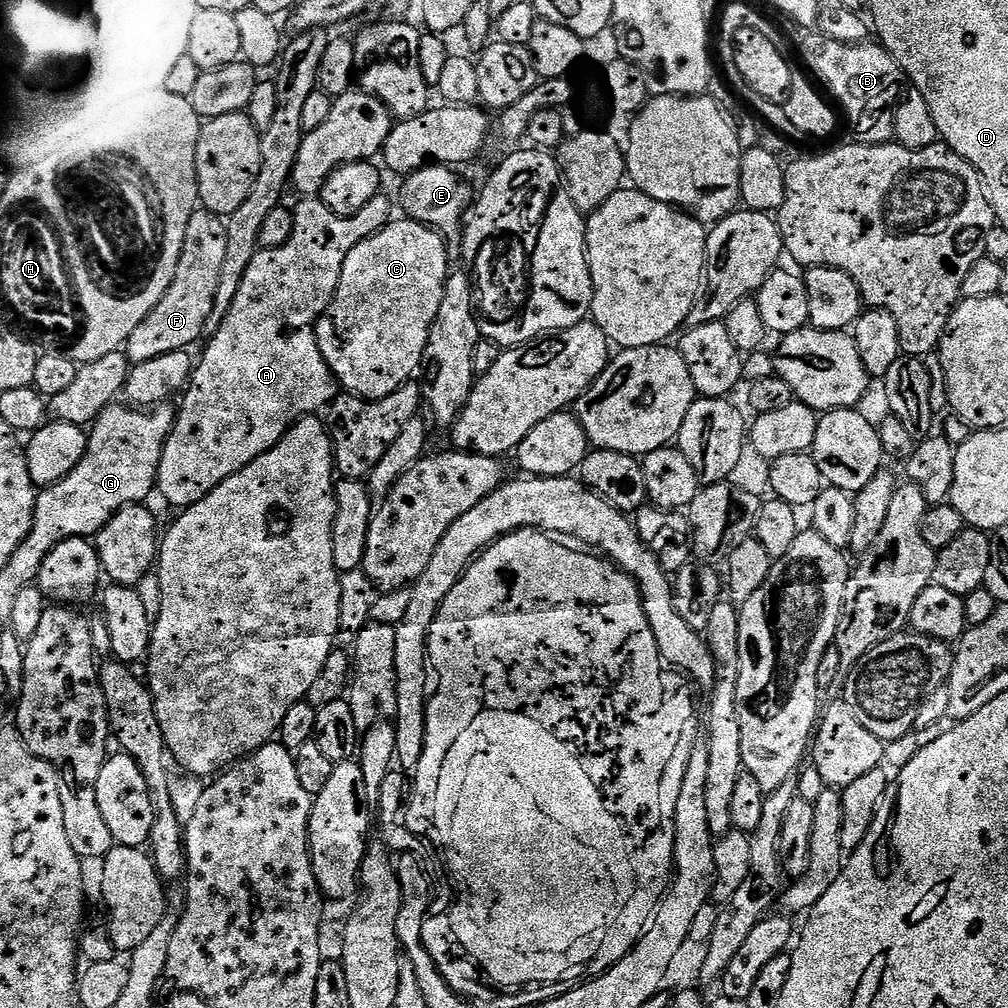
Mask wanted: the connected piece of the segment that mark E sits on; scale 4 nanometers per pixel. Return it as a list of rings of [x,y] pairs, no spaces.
[[[432,164],[409,173],[400,190],[400,202],[403,212],[409,219],[427,224],[439,231],[445,238],[449,257],[456,257],[463,247],[463,229],[461,226],[471,209],[474,200],[474,188],[449,165]]]

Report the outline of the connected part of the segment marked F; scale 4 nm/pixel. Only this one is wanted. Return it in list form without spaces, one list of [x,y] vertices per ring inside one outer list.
[[[207,210],[192,213],[186,222],[186,238],[182,254],[178,258],[178,270],[158,306],[146,314],[146,318],[130,334],[126,355],[133,365],[150,362],[150,358],[162,358],[162,354],[191,349],[196,339],[204,336],[206,318],[214,310],[214,294],[218,294],[218,278],[222,278],[222,262],[226,262],[226,238],[228,226],[225,217]]]

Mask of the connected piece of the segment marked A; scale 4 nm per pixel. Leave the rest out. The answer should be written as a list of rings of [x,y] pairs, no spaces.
[[[381,194],[370,198],[370,202],[366,202],[366,206],[362,206],[362,210],[358,210],[358,214],[353,216],[334,214],[319,198],[297,199],[298,202],[294,204],[292,214],[294,234],[290,234],[290,242],[273,248],[260,248],[255,258],[250,262],[250,266],[246,266],[246,278],[242,278],[242,286],[238,286],[238,294],[234,294],[234,306],[230,306],[230,314],[226,314],[226,318],[222,318],[222,326],[218,326],[218,334],[211,336],[207,341],[208,349],[201,356],[198,356],[198,363],[193,367],[191,377],[182,392],[184,401],[178,404],[176,421],[172,427],[172,432],[168,435],[166,446],[162,450],[162,462],[160,463],[160,474],[156,477],[156,488],[158,492],[164,495],[165,502],[173,504],[176,510],[189,508],[194,502],[206,498],[206,494],[210,494],[210,490],[214,490],[214,486],[218,486],[223,480],[230,478],[230,474],[238,474],[238,470],[250,466],[250,462],[254,462],[254,458],[266,454],[266,450],[273,448],[300,417],[319,413],[321,411],[319,408],[327,409],[336,399],[338,381],[333,376],[326,358],[322,358],[322,350],[318,350],[316,324],[320,321],[320,315],[330,306],[330,302],[338,290],[338,282],[342,278],[342,266],[346,262],[346,254],[350,254],[350,250],[354,250],[354,246],[358,246],[358,242],[381,232],[393,219],[392,204],[386,196]]]

